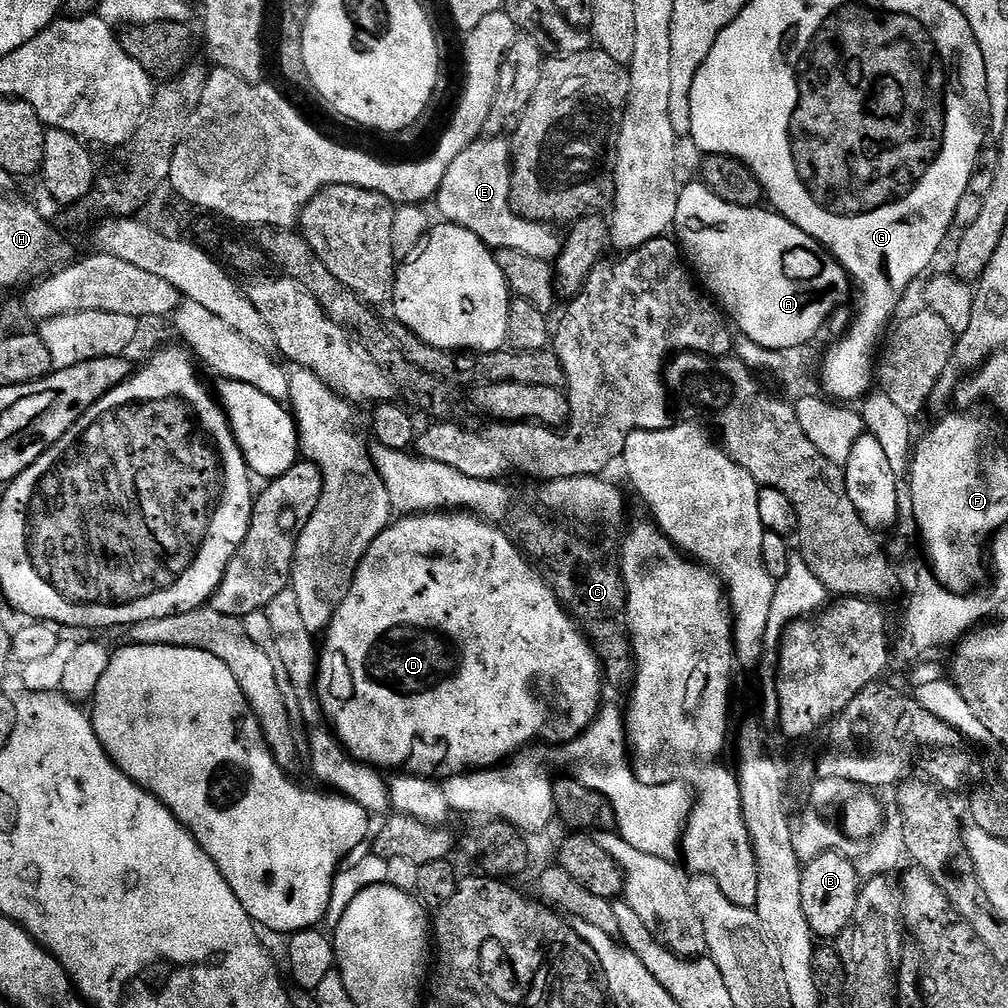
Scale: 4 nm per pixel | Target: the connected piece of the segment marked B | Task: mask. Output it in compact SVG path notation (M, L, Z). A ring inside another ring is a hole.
M838 851L822 853L820 857L803 865L800 874L802 910L813 937L835 938L854 918L856 899L862 887L861 881L856 881L856 867L853 861Z

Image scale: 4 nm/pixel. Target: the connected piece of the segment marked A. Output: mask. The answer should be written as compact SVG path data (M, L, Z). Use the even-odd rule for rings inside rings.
M694 180L694 182L685 183L681 189L678 198L678 207L675 210L675 222L673 224L673 231L680 245L689 265L693 268L697 279L701 285L705 287L707 293L719 304L719 307L729 316L737 331L756 344L770 350L782 350L784 348L801 349L802 345L814 339L824 322L833 317L833 314L844 304L842 303L852 292L852 283L845 274L845 270L823 247L816 239L810 238L805 231L800 230L793 223L790 223L780 213L770 208L742 208L731 206L728 202L723 202L718 198L708 187L701 181Z

